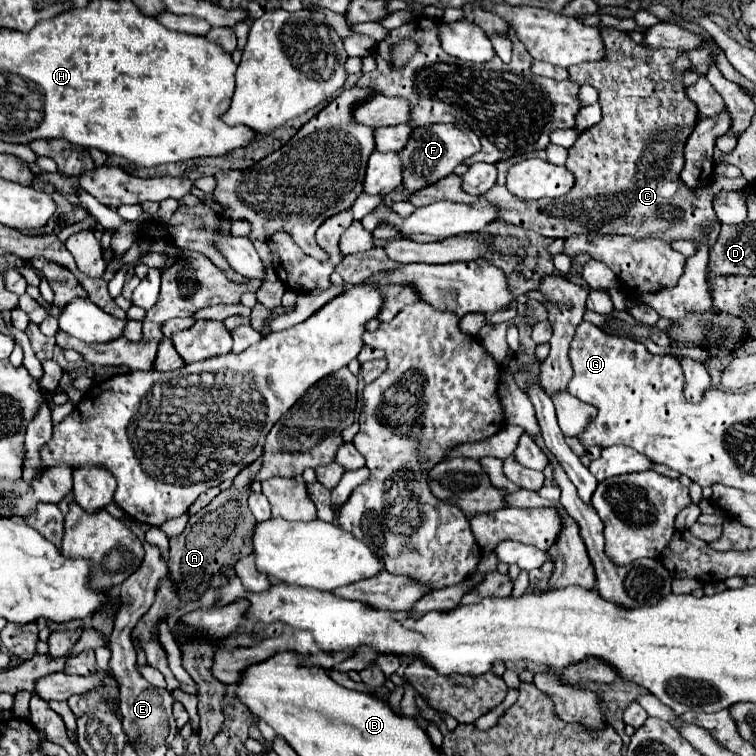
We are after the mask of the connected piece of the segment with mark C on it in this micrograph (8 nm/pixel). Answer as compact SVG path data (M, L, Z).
M603 28L601 30L607 54L599 62L583 62L569 68L569 78L579 84L589 84L599 92L599 104L603 108L603 118L599 124L583 130L577 138L577 142L569 148L567 164L569 170L575 176L575 186L567 196L561 198L541 198L541 200L519 200L513 196L507 186L493 186L483 198L491 200L499 206L499 216L515 226L523 226L527 230L533 230L545 238L569 238L573 234L621 234L631 236L633 240L643 240L645 236L661 238L661 228L665 228L665 240L701 240L701 246L693 258L687 258L684 273L679 284L671 290L661 292L661 296L641 296L633 300L626 299L627 309L638 303L649 304L659 312L661 318L679 320L685 316L687 310L711 310L711 294L707 290L707 240L701 236L701 228L717 224L717 216L713 210L713 196L721 191L735 191L744 188L748 182L745 178L727 178L719 176L714 178L711 186L689 190L681 180L683 170L683 148L685 140L693 132L699 112L697 106L691 104L691 100L685 96L685 90L681 86L681 76L675 74L671 68L671 62L679 56L677 50L649 50L639 44L635 44L627 32L615 30L615 28Z

